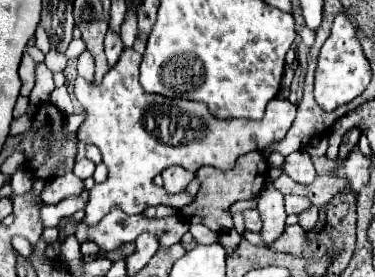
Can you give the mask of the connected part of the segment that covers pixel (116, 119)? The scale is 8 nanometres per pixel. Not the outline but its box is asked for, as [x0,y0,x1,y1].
[74,49,296,225]

